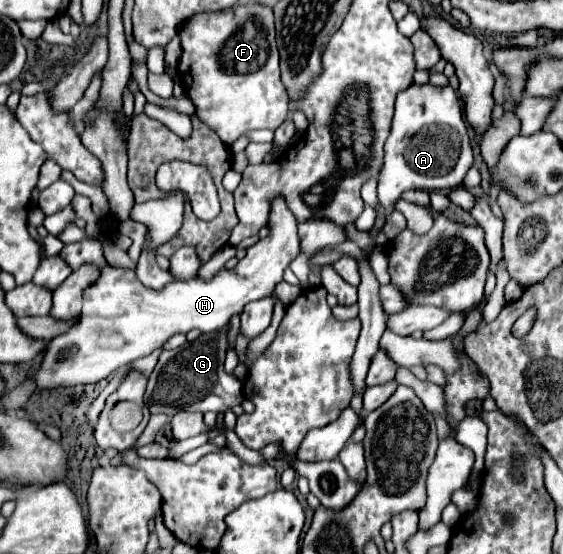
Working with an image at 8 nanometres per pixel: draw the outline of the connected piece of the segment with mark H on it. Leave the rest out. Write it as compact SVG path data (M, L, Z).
M282 195L272 197L268 237L250 247L246 257L240 259L232 271L222 269L210 281L172 281L164 289L154 291L144 287L132 269L108 265L102 255L102 245L96 239L64 245L60 255L64 255L72 269L80 267L80 263L100 263L100 267L104 267L104 275L100 275L100 279L88 287L88 291L84 291L82 317L76 327L48 343L44 359L36 369L26 363L18 365L18 369L24 369L26 375L30 375L30 379L38 385L38 389L66 389L98 383L110 377L122 365L150 355L174 333L188 333L190 329L208 333L224 327L232 315L242 313L246 303L270 295L274 287L282 283L284 271L290 267L298 253L298 223Z

